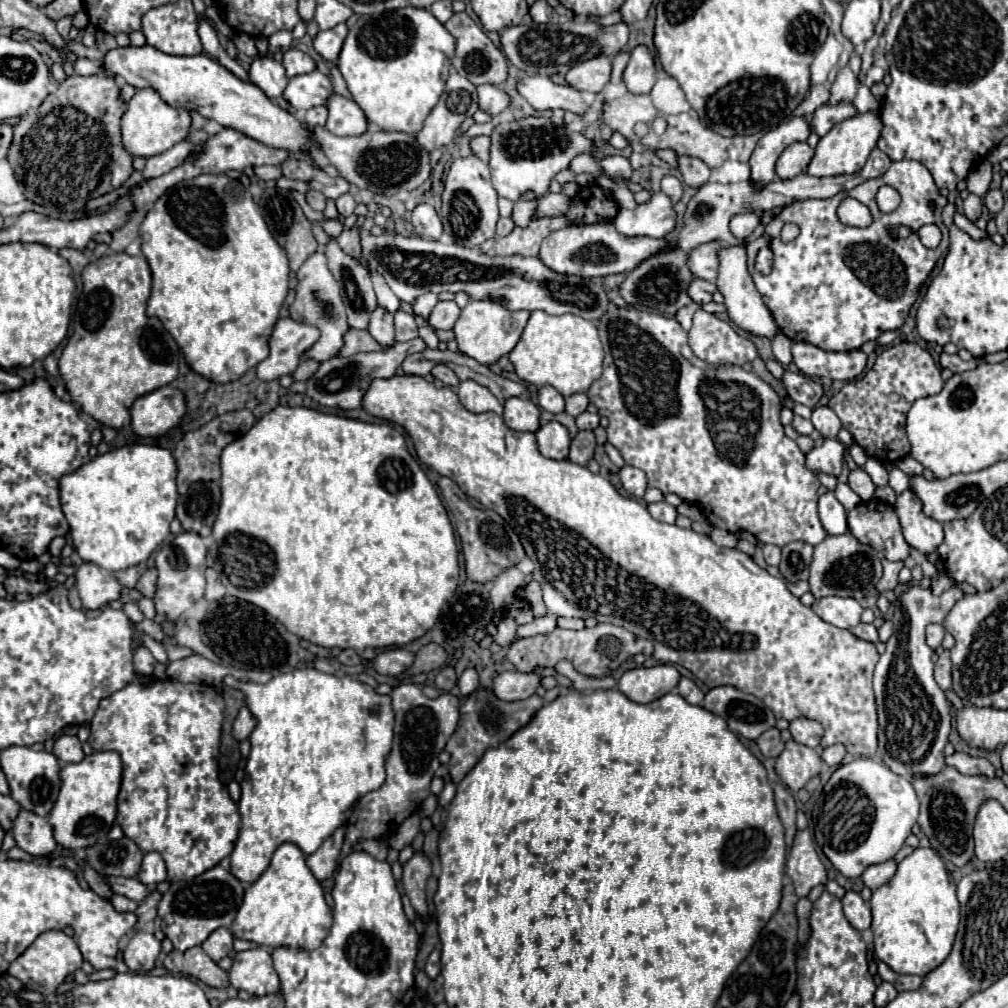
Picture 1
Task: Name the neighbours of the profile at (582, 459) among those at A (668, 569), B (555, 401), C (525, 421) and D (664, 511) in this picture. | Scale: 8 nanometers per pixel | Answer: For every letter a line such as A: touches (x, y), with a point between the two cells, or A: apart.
A: touches (577, 463)
B: apart
C: apart
D: apart

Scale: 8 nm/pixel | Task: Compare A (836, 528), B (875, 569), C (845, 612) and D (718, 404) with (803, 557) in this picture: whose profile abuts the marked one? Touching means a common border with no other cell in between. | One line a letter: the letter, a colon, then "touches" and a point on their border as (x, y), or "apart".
A: apart
B: touches (811, 562)
C: apart
D: touches (798, 540)

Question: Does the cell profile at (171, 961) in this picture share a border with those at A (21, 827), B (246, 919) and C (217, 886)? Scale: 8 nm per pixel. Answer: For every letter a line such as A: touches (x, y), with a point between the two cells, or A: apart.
A: apart
B: apart
C: touches (187, 949)

